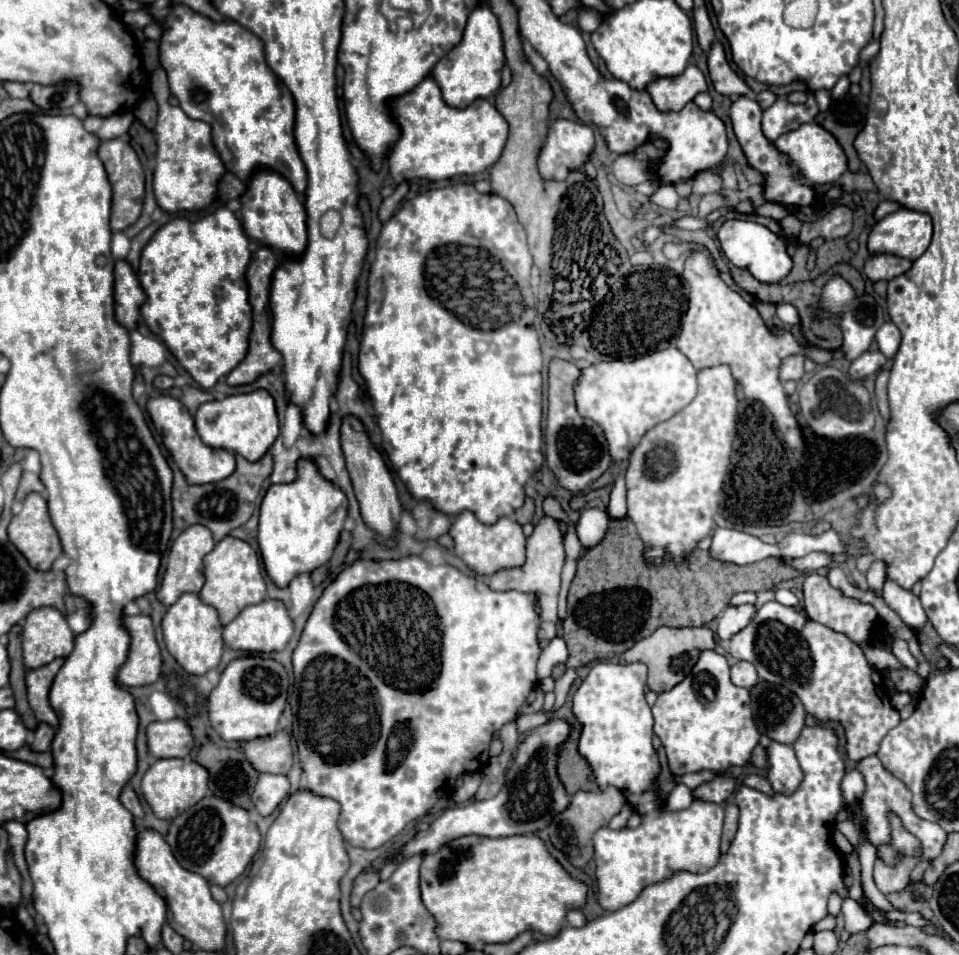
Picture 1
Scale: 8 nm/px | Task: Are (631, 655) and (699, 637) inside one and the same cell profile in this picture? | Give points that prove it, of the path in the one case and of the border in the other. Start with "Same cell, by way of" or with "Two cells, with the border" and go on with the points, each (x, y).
Same cell, by way of (666, 647)

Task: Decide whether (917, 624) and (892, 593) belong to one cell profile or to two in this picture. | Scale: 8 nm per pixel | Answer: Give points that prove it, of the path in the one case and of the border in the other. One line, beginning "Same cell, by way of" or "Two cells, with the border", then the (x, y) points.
Same cell, by way of (904, 605)

